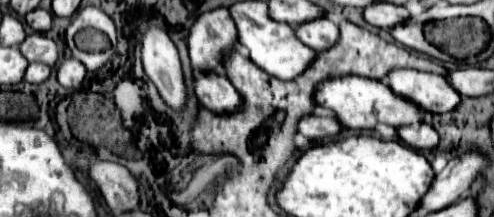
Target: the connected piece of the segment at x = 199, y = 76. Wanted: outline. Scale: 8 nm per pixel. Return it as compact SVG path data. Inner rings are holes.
M194 72L192 84L200 104L212 112L232 112L242 102L230 80L218 72Z

